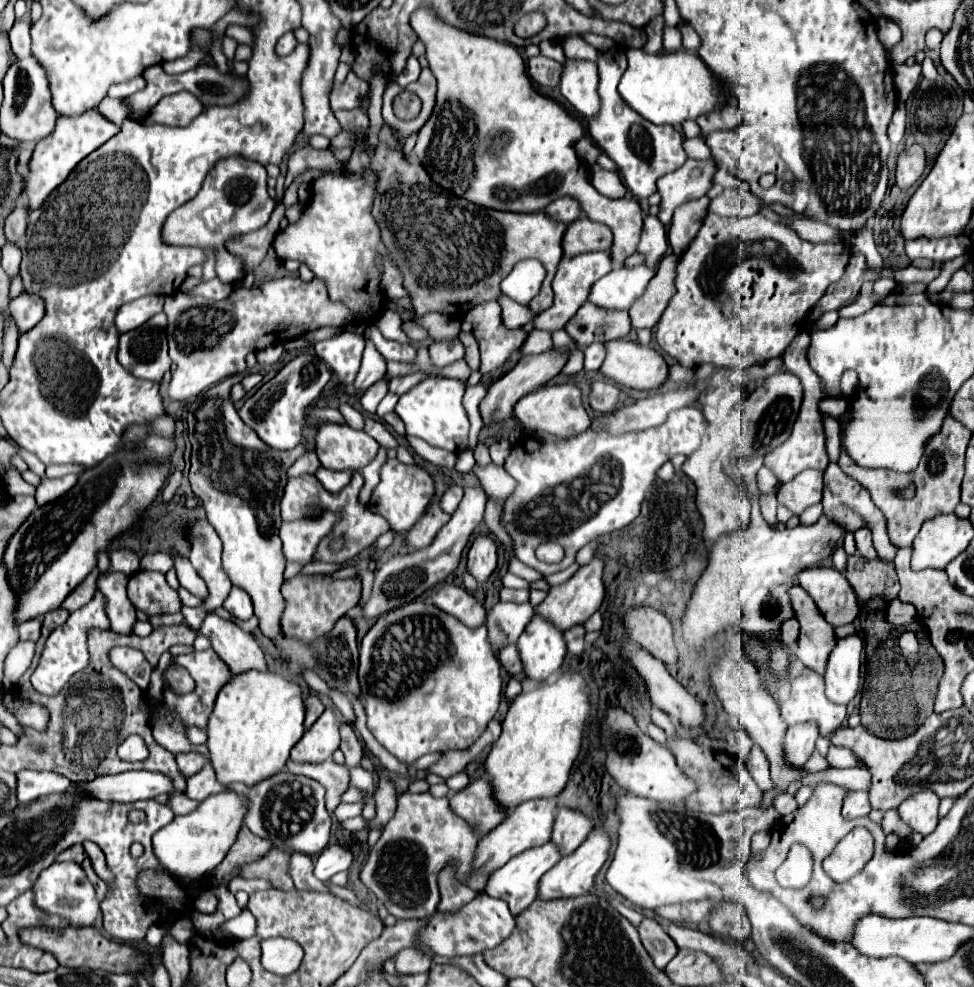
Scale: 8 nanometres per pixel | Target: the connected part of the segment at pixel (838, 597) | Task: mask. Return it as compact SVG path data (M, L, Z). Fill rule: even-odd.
M810 568L798 574L800 586L810 594L830 626L850 624L860 614L860 602L842 572L836 568Z

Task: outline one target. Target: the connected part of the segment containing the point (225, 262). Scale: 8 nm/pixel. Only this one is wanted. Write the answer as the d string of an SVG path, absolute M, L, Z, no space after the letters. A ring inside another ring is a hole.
M230 156L220 160L206 176L198 196L190 200L190 204L184 204L182 208L174 210L164 228L162 228L162 238L168 244L178 244L178 246L210 246L216 250L216 274L222 282L234 284L242 280L248 274L246 262L228 252L226 242L244 236L248 232L260 230L266 226L272 210L274 210L274 200L270 198L266 190L266 168L254 160L246 160L242 156Z

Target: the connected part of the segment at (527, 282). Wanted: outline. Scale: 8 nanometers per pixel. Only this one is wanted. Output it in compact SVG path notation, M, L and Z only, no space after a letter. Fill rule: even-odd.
M522 260L514 266L514 270L502 280L500 288L506 296L516 300L522 306L528 306L534 298L534 266L532 260Z

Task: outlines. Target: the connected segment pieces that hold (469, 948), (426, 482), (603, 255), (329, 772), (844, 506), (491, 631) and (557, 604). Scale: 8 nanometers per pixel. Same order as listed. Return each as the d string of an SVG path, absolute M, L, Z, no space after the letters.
M480 892L470 904L466 904L456 914L442 914L436 912L426 928L422 930L422 944L428 952L454 958L454 956L468 956L468 954L480 954L488 948L496 948L500 942L504 942L516 928L516 918L512 916L506 902L498 898L490 898L486 892Z
M388 460L380 470L380 484L374 488L368 508L380 512L394 532L408 532L424 516L434 498L434 480L420 466L406 466L398 460Z
M586 252L586 254L572 256L572 258L562 258L558 272L554 276L554 304L552 304L552 308L534 316L534 320L532 320L534 328L548 330L548 332L562 330L564 324L576 314L576 310L586 302L592 284L596 280L600 280L602 276L606 276L610 270L612 270L610 252Z
M288 760L286 770L292 774L304 772L304 776L322 784L326 788L328 812L334 812L334 808L340 804L340 796L348 788L348 780L350 780L348 768L336 764L334 760L324 760L320 764L298 764L298 762Z
M830 462L828 470L824 470L822 506L824 506L824 514L830 520L834 520L836 524L840 524L846 532L855 532L861 527L870 528L872 536L874 536L874 548L876 548L878 556L882 556L884 560L892 560L896 556L896 548L890 544L890 538L886 536L886 520L884 520L882 512L878 510L878 506L872 502L870 492L866 492L866 488L862 488L862 484L858 484L856 480L850 480L850 476L846 476L842 472L838 462Z
M498 602L488 612L488 640L494 650L500 650L506 644L514 644L518 636L524 632L526 624L530 622L534 608L530 602L516 604L516 602Z
M594 556L592 562L586 566L580 566L580 570L568 582L560 584L560 586L552 586L548 592L548 598L536 608L536 612L540 616L550 618L550 622L558 624L558 628L562 628L562 630L568 630L576 624L584 624L600 608L600 604L606 598L602 572L604 572L604 562L600 556Z

